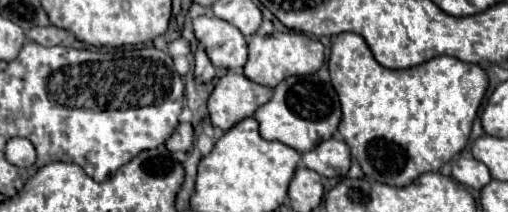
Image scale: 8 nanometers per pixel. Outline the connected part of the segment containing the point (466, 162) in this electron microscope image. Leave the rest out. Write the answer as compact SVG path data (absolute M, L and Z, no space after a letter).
M465 156L453 160L453 178L473 190L481 190L483 186L487 186L487 182L491 182L487 166L483 166L483 162L475 158L465 158Z

